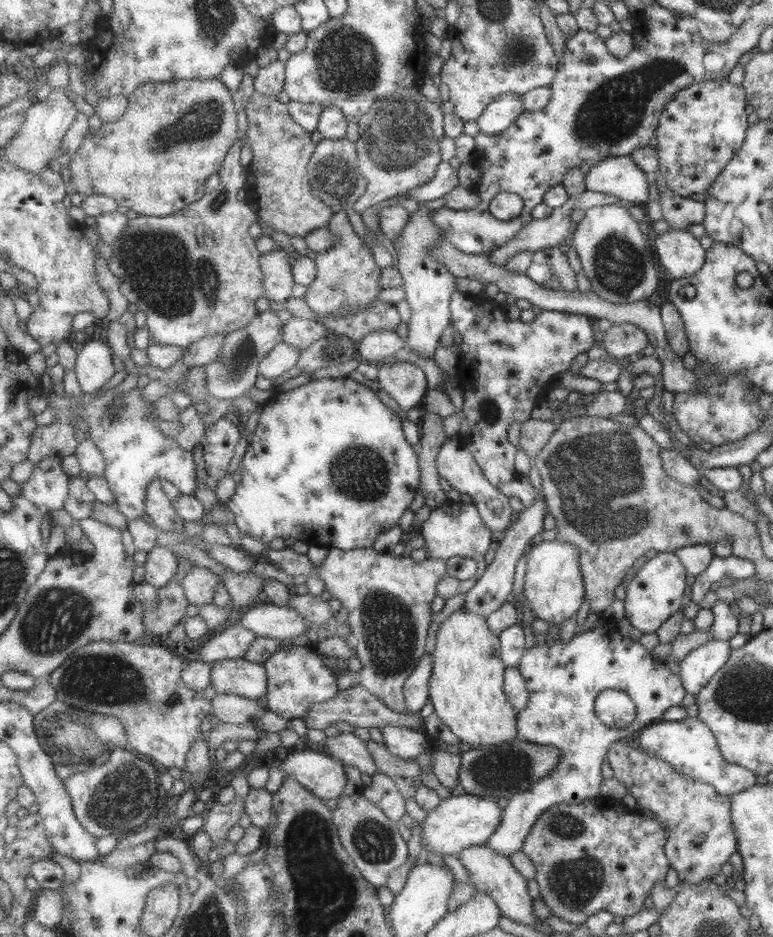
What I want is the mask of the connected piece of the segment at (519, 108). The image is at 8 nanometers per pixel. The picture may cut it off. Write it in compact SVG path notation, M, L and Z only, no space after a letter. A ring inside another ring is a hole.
M507 93L489 104L476 122L483 134L499 134L508 130L509 126L526 112L523 96Z

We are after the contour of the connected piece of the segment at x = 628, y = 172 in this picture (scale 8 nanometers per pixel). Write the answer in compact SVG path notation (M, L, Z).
M629 155L605 157L589 166L588 190L604 192L621 200L647 203L647 174Z

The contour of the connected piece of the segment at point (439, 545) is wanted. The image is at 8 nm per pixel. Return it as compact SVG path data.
M447 502L432 511L432 515L421 526L422 538L425 540L425 549L428 558L437 560L449 560L451 556L475 558L479 564L479 578L483 577L488 565L485 564L485 556L491 548L493 531L485 524L482 514L475 502Z

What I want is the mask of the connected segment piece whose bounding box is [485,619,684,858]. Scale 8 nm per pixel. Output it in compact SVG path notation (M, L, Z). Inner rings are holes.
M607 619L607 625L593 627L583 633L575 634L568 642L556 640L552 643L544 641L534 644L526 650L518 669L525 677L528 691L530 692L529 704L518 712L518 730L524 734L525 740L535 744L558 746L561 751L560 761L555 764L548 775L537 781L529 790L512 796L504 808L503 821L497 827L496 834L489 839L485 846L493 848L497 854L511 857L524 849L533 826L541 818L541 814L550 810L559 803L577 804L601 794L601 764L606 758L605 752L611 748L609 744L627 739L633 739L639 728L661 720L661 714L669 706L681 705L684 695L680 678L665 667L663 662L656 661L650 652L639 641L622 636L617 631L617 621ZM602 690L622 690L634 702L636 715L627 728L607 728L594 713L595 697Z

